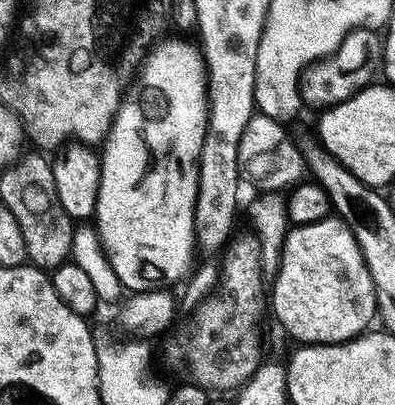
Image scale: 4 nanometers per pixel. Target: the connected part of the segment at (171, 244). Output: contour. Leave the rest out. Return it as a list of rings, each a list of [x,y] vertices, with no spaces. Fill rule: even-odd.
[[[146,153],[146,173],[142,173],[142,181],[114,185],[114,189],[110,189],[110,165],[102,165],[100,181],[106,181],[106,193],[98,193],[93,220],[102,250],[123,290],[150,291],[159,283],[166,283],[162,281],[178,280],[196,243],[194,208],[198,193],[162,193],[162,189],[182,189],[182,169],[174,173],[174,169],[166,165],[166,173],[154,173],[154,157]]]

